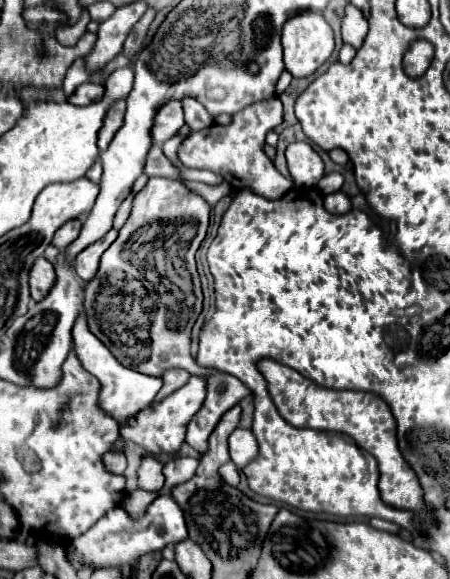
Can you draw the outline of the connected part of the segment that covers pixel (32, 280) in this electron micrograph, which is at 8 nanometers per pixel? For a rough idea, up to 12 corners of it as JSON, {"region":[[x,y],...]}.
{"region":[[37,258],[29,272],[33,300],[45,298],[55,282],[53,264]]}

